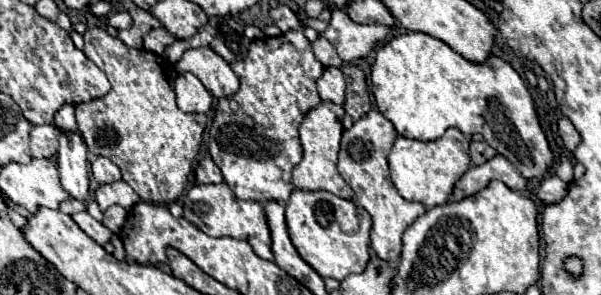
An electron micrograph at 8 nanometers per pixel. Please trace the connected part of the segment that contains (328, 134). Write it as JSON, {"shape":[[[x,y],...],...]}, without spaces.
{"shape":[[[322,101],[318,107],[310,109],[300,125],[300,141],[304,151],[304,159],[294,167],[292,171],[292,183],[294,187],[302,191],[330,191],[342,199],[354,199],[354,191],[348,187],[348,183],[342,179],[342,175],[336,169],[336,157],[338,157],[338,145],[340,145],[340,135],[342,135],[342,117],[344,109],[342,105]]]}

